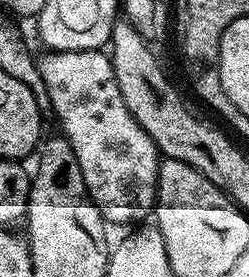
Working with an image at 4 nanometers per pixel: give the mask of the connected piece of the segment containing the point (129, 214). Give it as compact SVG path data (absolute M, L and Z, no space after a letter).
M96 49L79 52L50 50L42 54L35 61L42 84L47 89L51 107L63 127L62 136L67 138L75 150L84 183L89 189L89 197L98 207L101 217L112 226L144 222L148 218L146 216L150 216L156 208L161 156L157 145L127 110L115 79L112 58L104 50Z

